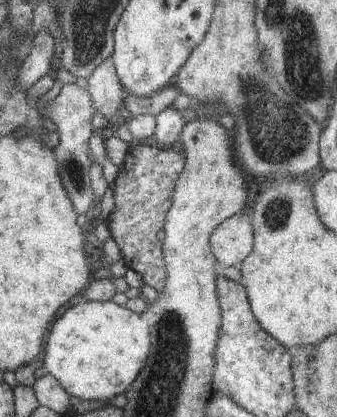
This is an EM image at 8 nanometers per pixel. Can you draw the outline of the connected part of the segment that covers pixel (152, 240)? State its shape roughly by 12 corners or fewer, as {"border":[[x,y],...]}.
{"border":[[135,136],[107,219],[125,265],[159,293],[185,154]]}

